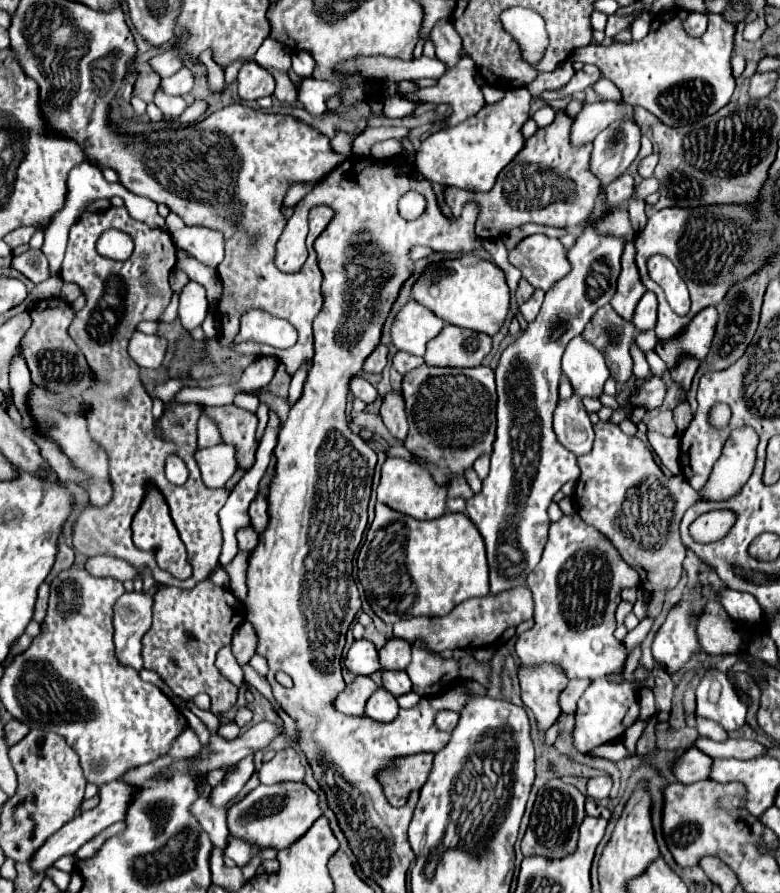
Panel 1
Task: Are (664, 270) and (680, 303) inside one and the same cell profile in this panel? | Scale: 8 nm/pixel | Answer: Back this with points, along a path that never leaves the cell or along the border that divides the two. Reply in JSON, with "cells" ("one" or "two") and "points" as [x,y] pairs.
{"cells":"one","points":[[671,286]]}

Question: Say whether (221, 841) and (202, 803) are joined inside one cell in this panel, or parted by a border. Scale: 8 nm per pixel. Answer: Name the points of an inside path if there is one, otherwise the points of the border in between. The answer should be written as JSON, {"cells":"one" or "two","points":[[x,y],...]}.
{"cells":"one","points":[[218,822]]}

